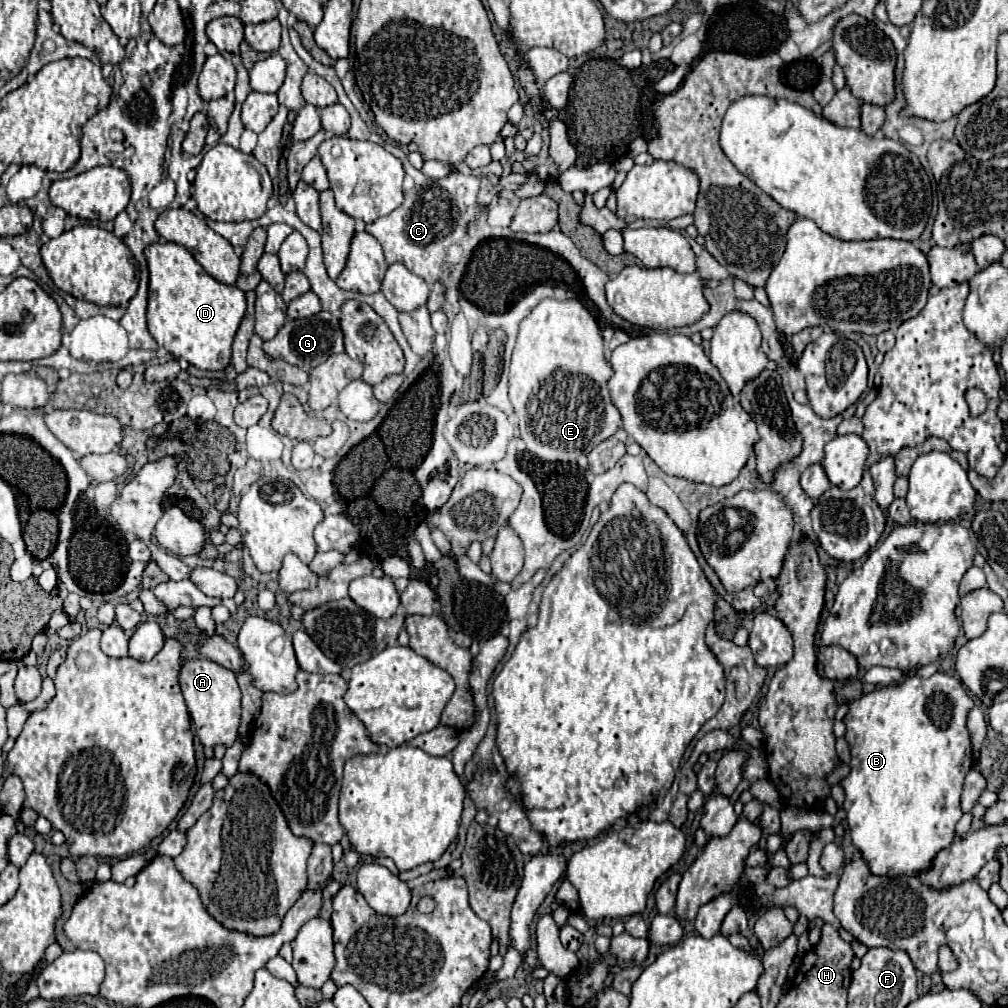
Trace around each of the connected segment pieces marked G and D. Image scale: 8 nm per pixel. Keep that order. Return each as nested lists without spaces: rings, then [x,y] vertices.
[[[320,311],[310,319],[286,321],[274,339],[264,341],[264,351],[274,359],[284,359],[296,367],[302,367],[304,371],[310,371],[316,365],[324,363],[330,355],[344,353],[344,335],[340,329],[340,317],[336,313]]]
[[[176,243],[146,247],[150,269],[148,285],[148,331],[174,359],[186,359],[198,369],[222,371],[230,365],[234,335],[246,313],[244,293],[234,285],[212,279],[200,263]]]

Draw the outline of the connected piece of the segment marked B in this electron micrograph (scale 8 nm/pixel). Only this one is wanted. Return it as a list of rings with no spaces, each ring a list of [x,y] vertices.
[[[940,671],[928,679],[913,676],[900,681],[900,683],[894,683],[894,685],[878,687],[872,693],[862,695],[860,699],[850,703],[850,711],[844,717],[844,725],[846,725],[844,737],[848,741],[852,759],[850,759],[850,773],[848,773],[848,777],[844,777],[840,781],[840,785],[842,785],[844,795],[846,795],[844,811],[848,815],[848,827],[852,833],[852,841],[862,851],[864,859],[870,863],[870,871],[874,871],[874,875],[918,875],[920,871],[930,867],[930,859],[934,859],[934,855],[938,851],[946,849],[954,841],[954,827],[962,817],[962,809],[960,809],[962,783],[964,783],[964,775],[972,767],[972,743],[970,743],[968,727],[966,727],[966,717],[968,717],[972,707],[974,707],[974,699],[966,691],[966,687],[960,683],[960,679]]]

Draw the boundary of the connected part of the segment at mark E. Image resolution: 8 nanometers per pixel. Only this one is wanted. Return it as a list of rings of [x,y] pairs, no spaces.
[[[563,286],[554,287],[554,297],[542,299],[542,301],[530,311],[530,315],[522,319],[522,323],[520,323],[520,333],[518,333],[518,341],[516,341],[516,347],[514,347],[514,353],[512,353],[512,363],[510,363],[510,401],[512,401],[512,407],[514,407],[514,411],[516,411],[516,415],[518,415],[520,437],[524,439],[528,451],[534,453],[536,457],[544,459],[544,461],[574,461],[574,459],[578,459],[578,455],[590,453],[598,443],[602,443],[604,439],[612,437],[612,435],[622,427],[622,417],[620,417],[618,409],[610,403],[610,395],[608,395],[608,387],[606,387],[610,375],[612,375],[612,365],[610,365],[610,363],[606,361],[606,357],[604,357],[604,339],[602,339],[602,335],[600,335],[598,323],[594,321],[594,317],[590,315],[590,311],[588,311],[576,297],[568,299]]]

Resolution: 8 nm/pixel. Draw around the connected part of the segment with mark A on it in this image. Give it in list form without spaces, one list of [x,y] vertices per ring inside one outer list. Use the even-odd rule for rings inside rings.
[[[188,659],[180,667],[178,683],[186,699],[192,723],[196,727],[196,735],[200,737],[202,745],[230,747],[238,737],[238,723],[240,723],[240,689],[234,671],[210,659]]]

